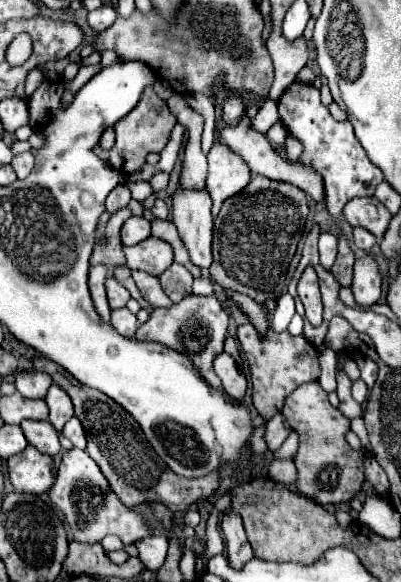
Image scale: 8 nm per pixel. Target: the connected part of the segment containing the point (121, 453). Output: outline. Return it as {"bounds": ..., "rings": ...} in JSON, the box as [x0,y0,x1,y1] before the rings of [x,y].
{"bounds":[33,357,221,513],"rings":[[[35,357],[33,365],[37,371],[49,373],[53,381],[71,397],[75,415],[81,419],[87,433],[87,453],[101,467],[103,475],[109,479],[109,487],[113,487],[113,493],[121,499],[121,503],[125,503],[127,507],[137,507],[145,501],[157,501],[167,505],[173,513],[185,513],[189,505],[215,495],[221,483],[219,471],[213,471],[199,479],[185,479],[175,475],[153,451],[145,433],[141,431],[141,425],[117,401],[101,391],[81,385],[73,375],[69,375],[69,371],[47,357]]]}

